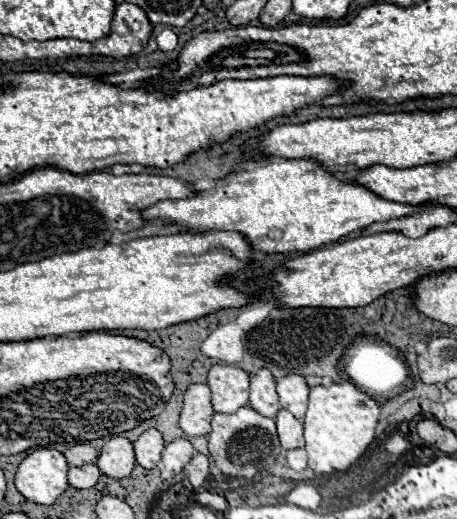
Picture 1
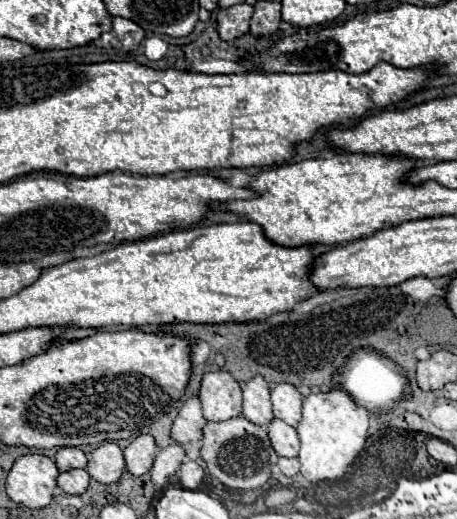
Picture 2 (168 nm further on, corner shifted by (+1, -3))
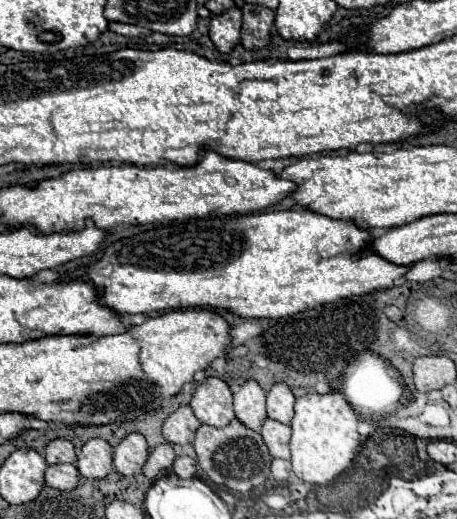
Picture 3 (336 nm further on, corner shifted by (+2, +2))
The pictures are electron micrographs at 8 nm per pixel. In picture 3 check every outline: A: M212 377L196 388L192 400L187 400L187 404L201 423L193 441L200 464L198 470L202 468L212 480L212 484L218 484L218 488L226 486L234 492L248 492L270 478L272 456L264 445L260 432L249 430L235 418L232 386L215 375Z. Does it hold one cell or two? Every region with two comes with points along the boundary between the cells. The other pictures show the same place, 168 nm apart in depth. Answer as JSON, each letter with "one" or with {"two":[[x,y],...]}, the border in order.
{"A":{"two":[[234,418],[221,427],[207,423],[201,424]]}}

